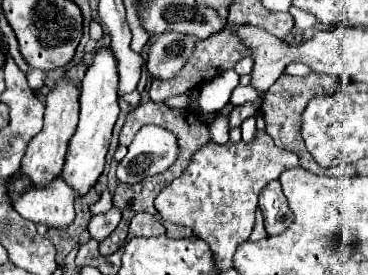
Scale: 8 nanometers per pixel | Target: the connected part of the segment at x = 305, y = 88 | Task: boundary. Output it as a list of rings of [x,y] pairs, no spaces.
[[[281,75],[275,85],[265,93],[265,107],[263,117],[267,123],[267,133],[273,137],[275,145],[285,147],[287,151],[295,151],[301,157],[301,165],[309,169],[309,153],[305,149],[305,143],[301,141],[301,113],[305,111],[307,101],[319,95],[329,95],[337,91],[335,81],[325,81],[325,75],[309,75],[309,77],[291,77]]]

